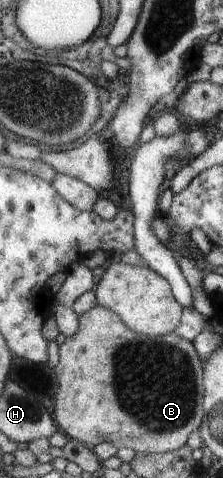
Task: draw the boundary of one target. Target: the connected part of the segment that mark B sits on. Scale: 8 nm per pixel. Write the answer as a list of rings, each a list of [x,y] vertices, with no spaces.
[[[100,305],[92,307],[83,315],[77,317],[79,329],[78,332],[71,337],[65,339],[58,348],[58,364],[52,368],[58,383],[55,390],[53,402],[54,412],[53,421],[57,429],[67,438],[81,442],[87,448],[94,448],[98,443],[109,442],[117,449],[130,448],[134,452],[139,453],[167,453],[186,444],[188,435],[193,430],[198,430],[203,417],[203,396],[205,389],[203,387],[203,366],[200,357],[196,354],[194,347],[190,341],[177,337],[173,332],[160,336],[144,336],[122,324],[122,321],[109,310],[102,308]]]

